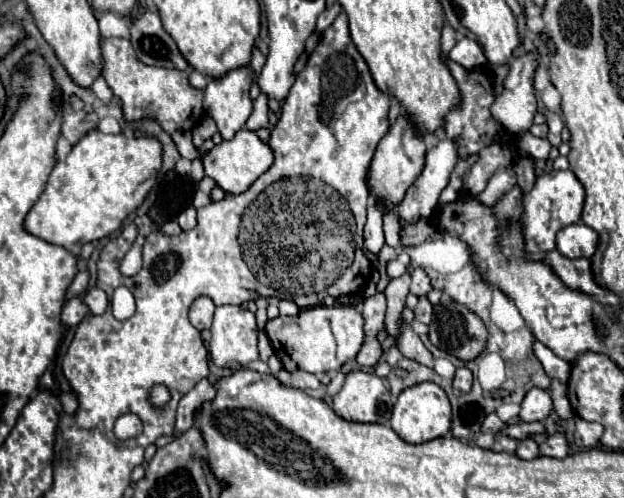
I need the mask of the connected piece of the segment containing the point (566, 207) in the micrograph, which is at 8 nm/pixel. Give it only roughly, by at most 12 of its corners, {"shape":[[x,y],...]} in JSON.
{"shape":[[571,169],[545,171],[523,197],[525,255],[555,249],[581,221],[585,189]]}

